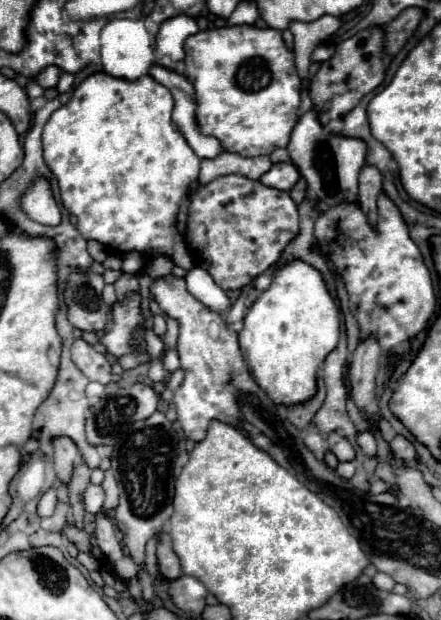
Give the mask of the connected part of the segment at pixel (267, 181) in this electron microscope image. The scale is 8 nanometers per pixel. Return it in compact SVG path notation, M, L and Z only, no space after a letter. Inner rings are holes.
M281 162L281 164L273 164L271 170L267 170L259 182L263 182L265 186L277 188L277 190L291 190L293 184L299 180L299 170L293 164Z

